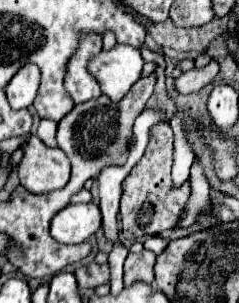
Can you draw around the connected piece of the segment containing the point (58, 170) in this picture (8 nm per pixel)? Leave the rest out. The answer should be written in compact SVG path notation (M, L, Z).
M27 136L27 142L21 146L23 158L17 166L19 170L19 180L21 186L25 186L33 194L43 194L43 192L53 192L63 188L69 182L69 160L59 148L51 148L41 142L37 136Z

